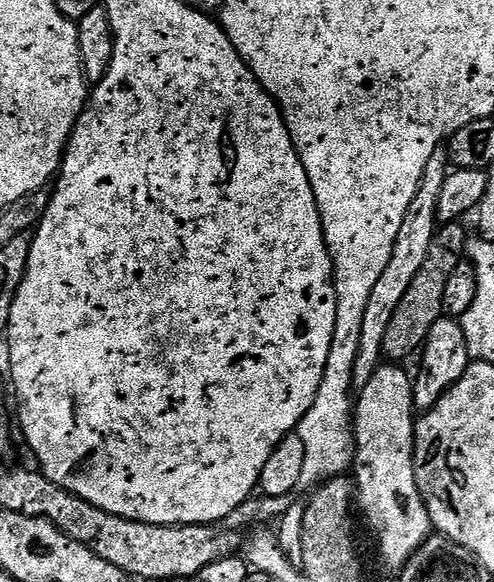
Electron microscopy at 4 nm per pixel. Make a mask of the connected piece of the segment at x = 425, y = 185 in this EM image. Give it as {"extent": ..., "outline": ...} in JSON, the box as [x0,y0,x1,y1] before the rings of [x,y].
{"extent":[353,149,449,388],"outline":[[[438,149],[432,154],[430,161],[426,161],[426,169],[422,169],[418,193],[414,193],[414,201],[410,201],[410,209],[406,209],[406,217],[402,220],[402,229],[398,229],[398,241],[394,241],[394,253],[390,253],[390,262],[386,264],[382,277],[378,277],[366,304],[366,313],[362,316],[362,334],[358,337],[358,357],[354,359],[353,388],[364,387],[382,366],[386,329],[394,318],[402,297],[406,297],[406,289],[410,289],[418,269],[422,269],[422,265],[426,265],[426,257],[430,257],[430,241],[434,241],[438,230],[438,201],[442,197],[442,185],[446,185],[449,173],[447,150]]]}

